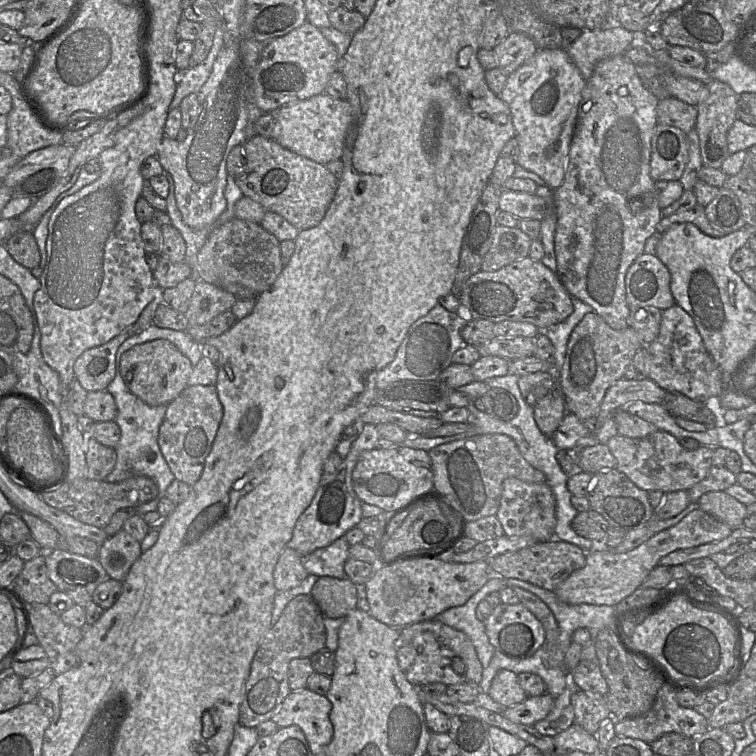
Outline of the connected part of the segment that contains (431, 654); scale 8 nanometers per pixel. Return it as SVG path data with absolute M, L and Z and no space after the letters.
M436 620L414 623L399 630L396 641L399 667L412 685L444 683L479 685L483 667L470 639L463 632Z

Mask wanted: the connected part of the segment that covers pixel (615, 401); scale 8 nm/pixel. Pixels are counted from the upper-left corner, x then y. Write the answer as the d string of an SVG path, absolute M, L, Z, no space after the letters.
M621 378L605 393L597 414L597 421L601 422L611 417L616 410L631 401L662 404L666 394L665 389L649 378L643 380Z

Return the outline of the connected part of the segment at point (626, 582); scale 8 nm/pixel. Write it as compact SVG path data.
M695 508L676 525L655 533L649 540L631 551L614 553L611 550L604 550L588 553L584 567L571 573L556 587L554 593L559 600L571 605L615 606L642 585L662 557L675 550L720 541L728 537L731 530L725 523Z

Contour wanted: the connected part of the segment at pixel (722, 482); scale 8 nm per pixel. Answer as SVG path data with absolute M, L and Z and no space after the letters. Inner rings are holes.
M723 447L713 449L712 464L707 476L687 491L691 503L697 503L707 492L725 491L736 483L736 475L725 467L727 454L728 449Z

